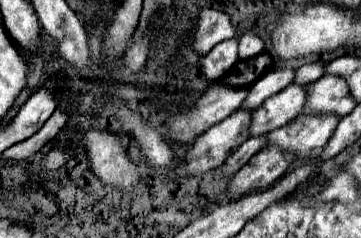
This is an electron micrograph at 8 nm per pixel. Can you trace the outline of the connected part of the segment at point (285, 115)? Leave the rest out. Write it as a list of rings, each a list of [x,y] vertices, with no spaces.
[[[290,84],[280,94],[268,98],[252,114],[252,134],[272,132],[288,122],[292,122],[304,108],[308,96],[308,86]]]

